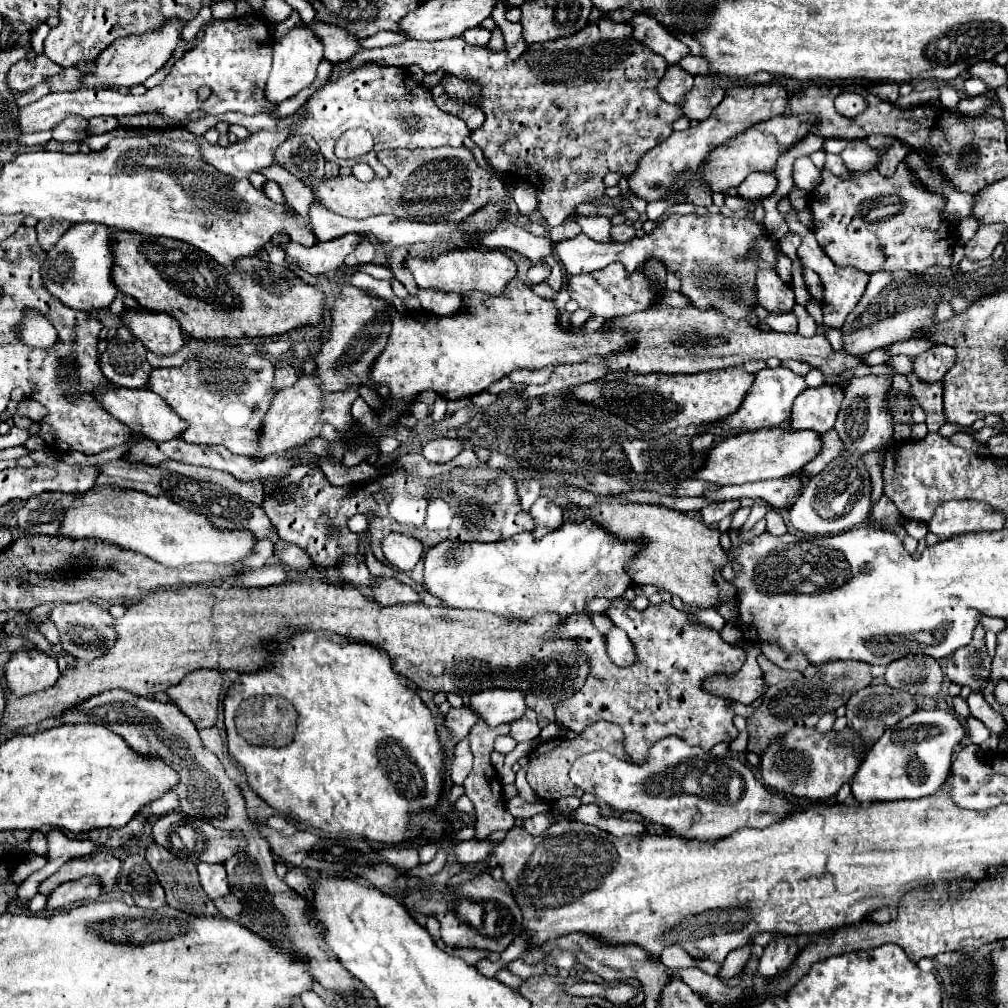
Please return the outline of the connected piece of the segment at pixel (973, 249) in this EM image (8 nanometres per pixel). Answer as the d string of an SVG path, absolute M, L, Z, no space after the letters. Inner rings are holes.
M981 225L971 241L965 243L965 257L969 261L983 261L991 257L997 243L1003 237L1003 225Z

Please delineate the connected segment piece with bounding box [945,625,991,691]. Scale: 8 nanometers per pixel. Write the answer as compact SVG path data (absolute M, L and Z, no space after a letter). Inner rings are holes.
M977 625L973 631L973 641L957 649L945 669L945 675L959 685L969 685L973 691L985 687L985 679L991 673L991 659L985 647L985 629Z

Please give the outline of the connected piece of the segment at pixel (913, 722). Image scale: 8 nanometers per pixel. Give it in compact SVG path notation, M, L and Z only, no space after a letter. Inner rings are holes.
M931 709L915 711L901 719L899 727L887 729L869 749L851 779L851 793L859 805L867 807L879 801L909 801L933 795L949 777L953 751L965 737L965 727L953 713Z

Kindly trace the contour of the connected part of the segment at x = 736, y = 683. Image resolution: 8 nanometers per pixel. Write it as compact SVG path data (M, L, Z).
M751 643L751 647L743 647L747 656L747 661L739 669L737 675L733 677L711 677L705 685L721 695L735 699L739 703L753 703L755 699L761 697L763 687L765 687L765 675L761 667L757 665L757 655L761 653L761 645Z

